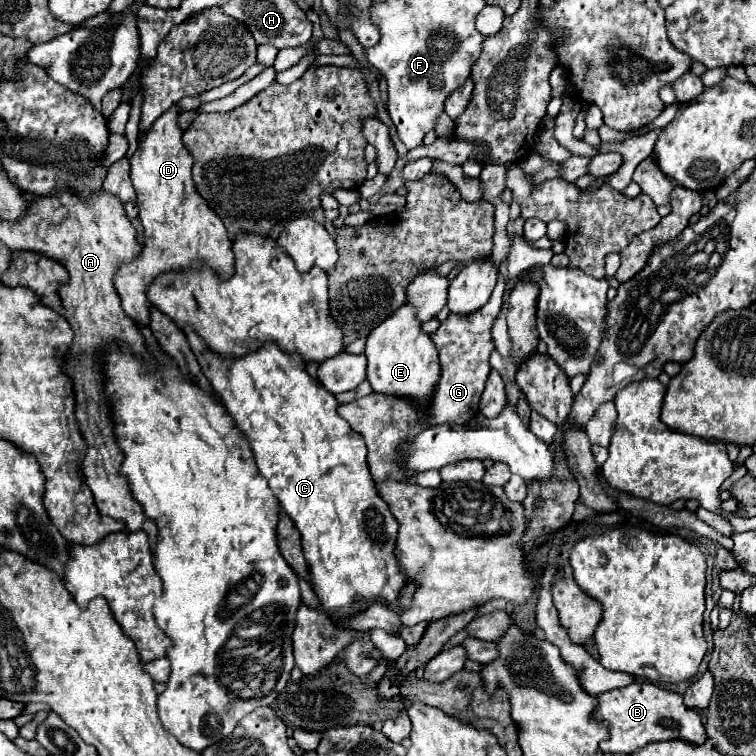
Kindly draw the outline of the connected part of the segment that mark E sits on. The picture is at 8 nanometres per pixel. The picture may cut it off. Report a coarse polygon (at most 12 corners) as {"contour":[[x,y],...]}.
{"contour":[[404,303],[366,341],[376,393],[428,403],[438,351]]}

